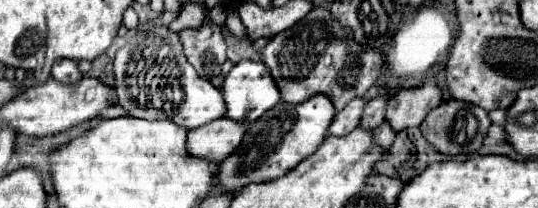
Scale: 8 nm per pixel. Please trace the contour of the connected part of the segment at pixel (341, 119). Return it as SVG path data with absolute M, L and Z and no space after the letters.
M355 97L343 111L339 111L329 127L329 135L347 135L351 133L363 115L363 107L367 105L365 97Z

